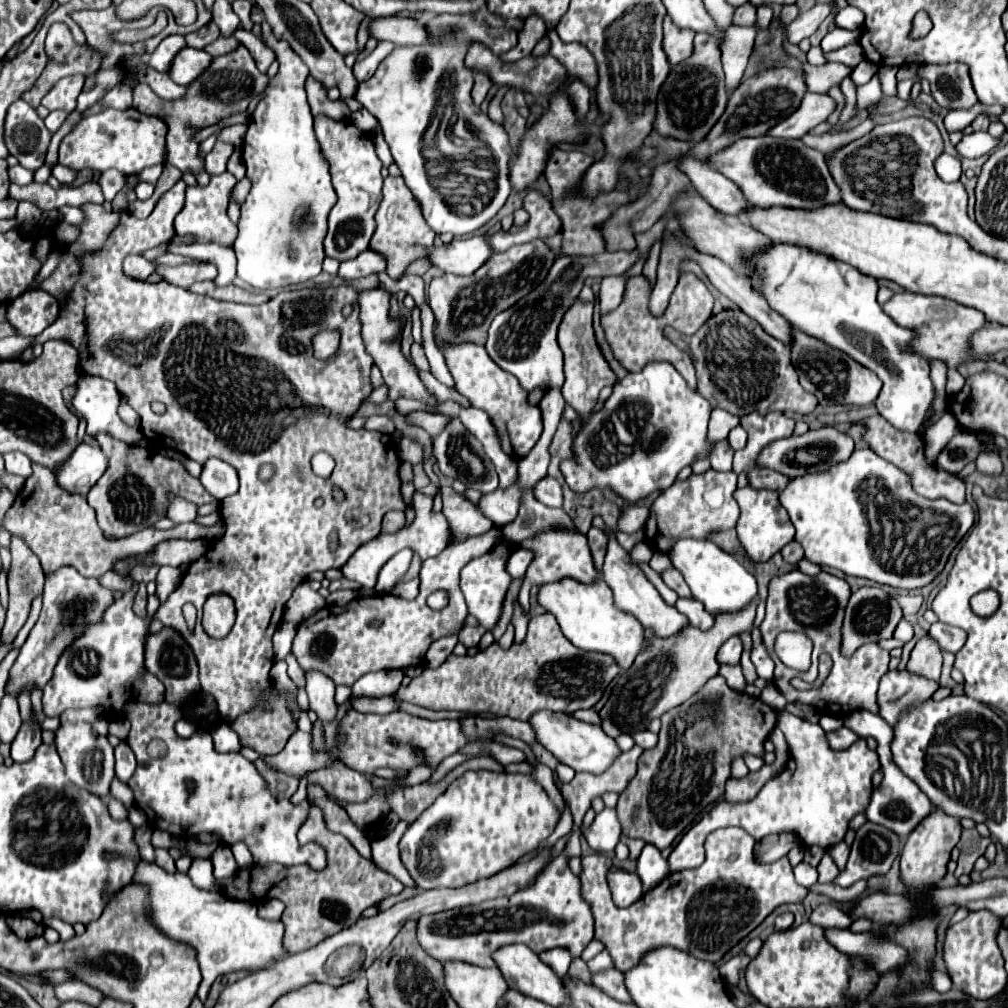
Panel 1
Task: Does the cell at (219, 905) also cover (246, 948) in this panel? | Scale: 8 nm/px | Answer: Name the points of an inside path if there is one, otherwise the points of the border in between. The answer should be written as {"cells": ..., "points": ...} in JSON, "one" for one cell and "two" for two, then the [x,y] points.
{"cells":"one","points":[[237,926]]}

